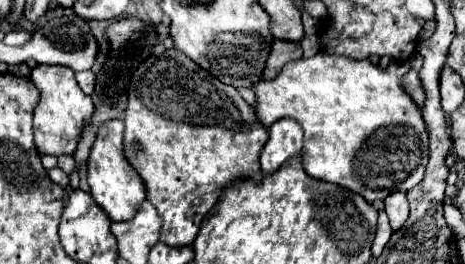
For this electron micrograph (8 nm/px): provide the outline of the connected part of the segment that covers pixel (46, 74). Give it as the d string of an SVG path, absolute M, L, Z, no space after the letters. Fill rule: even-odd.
M39 65L31 71L29 79L41 93L41 99L33 113L33 129L35 129L35 145L39 153L47 155L73 155L77 141L81 137L83 127L89 123L95 113L95 105L91 97L87 97L81 87L75 83L75 73L63 65Z

